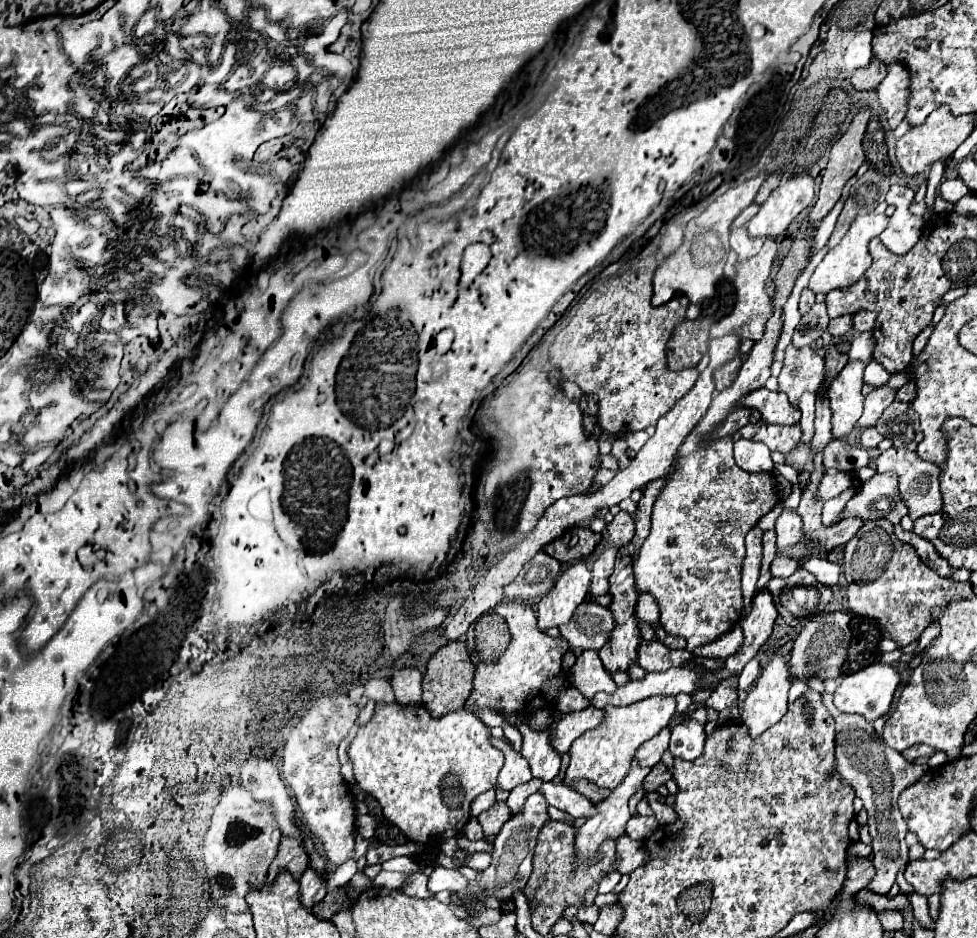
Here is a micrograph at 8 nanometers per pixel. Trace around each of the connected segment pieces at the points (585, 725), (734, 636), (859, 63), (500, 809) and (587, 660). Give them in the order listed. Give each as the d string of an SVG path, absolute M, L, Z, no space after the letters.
M596 707L566 713L558 721L558 725L550 731L550 745L554 745L554 749L560 755L564 755L564 753L568 753L574 739L578 739L586 729L592 729L598 723L602 723L602 719L604 719L604 711L596 709Z
M734 625L734 629L730 629L722 637L718 637L718 641L712 641L710 645L694 649L694 655L704 657L704 659L726 659L736 653L742 643L742 629L738 625Z
M860 31L856 37L850 41L846 53L844 53L844 65L848 71L854 71L858 67L866 67L872 59L872 33L870 31Z
M494 803L488 811L484 811L478 816L478 821L484 829L484 837L490 841L500 827L510 819L510 809L506 803Z
M590 649L582 651L582 655L576 659L574 667L570 669L570 681L588 699L592 699L598 691L604 693L616 691L616 683L612 681L610 673L604 669L598 653Z

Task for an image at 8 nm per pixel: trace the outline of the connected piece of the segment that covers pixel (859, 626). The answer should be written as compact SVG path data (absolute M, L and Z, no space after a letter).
M852 615L850 631L852 631L852 639L848 647L844 673L852 673L852 669L864 669L866 665L880 661L878 643L882 641L882 633L878 623L870 617Z

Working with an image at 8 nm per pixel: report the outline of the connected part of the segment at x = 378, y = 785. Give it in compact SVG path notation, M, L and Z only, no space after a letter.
M394 701L394 703L376 703L376 711L374 711L372 719L358 729L358 735L356 735L354 741L350 743L350 747L348 747L348 757L350 757L350 761L352 761L352 765L354 765L354 779L356 779L356 783L360 785L360 789L366 791L366 793L370 793L370 795L380 803L382 813L384 813L384 817L386 817L390 823L394 823L408 839L411 839L410 841L422 845L442 843L444 839L456 837L456 835L462 831L462 827L470 821L470 803L472 803L480 793L484 793L484 791L488 791L488 789L492 789L492 787L496 785L496 777L498 777L498 773L500 773L500 769L502 769L502 765L504 765L502 751L498 751L496 747L490 745L490 729L488 729L476 715L472 715L470 711L458 709L458 711L450 711L450 713L446 713L444 717L438 717L438 719L436 719L436 717L432 717L432 715L426 711L424 705L406 705L406 707L404 707L404 705L400 705L398 701Z

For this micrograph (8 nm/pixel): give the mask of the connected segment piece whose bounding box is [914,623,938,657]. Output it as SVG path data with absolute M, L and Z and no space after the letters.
M932 623L932 625L928 625L928 627L924 629L924 633L918 637L918 647L914 649L914 657L916 657L916 655L920 655L920 653L922 653L922 649L924 649L924 647L926 647L926 645L936 637L936 635L938 635L938 627L936 627L934 623Z

